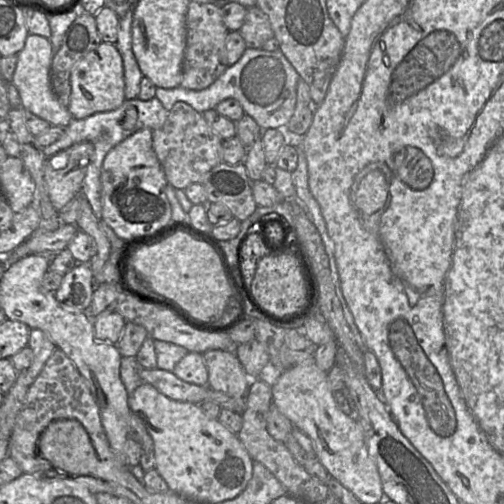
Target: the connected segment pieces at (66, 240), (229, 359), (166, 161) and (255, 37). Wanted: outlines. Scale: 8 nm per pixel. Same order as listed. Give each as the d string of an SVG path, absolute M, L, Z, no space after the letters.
M62 223L54 231L36 231L26 244L31 254L53 256L62 250L67 249L78 228L76 225Z
M210 350L202 353L208 371L208 386L237 399L246 398L253 378L249 376L233 351Z
M176 102L168 111L164 124L152 135L155 154L166 180L175 189L185 189L193 183L203 183L208 172L221 162L222 139L212 130L202 113L184 102Z
M258 7L246 8L246 15L239 34L247 48L262 49L263 44L274 37L268 16Z

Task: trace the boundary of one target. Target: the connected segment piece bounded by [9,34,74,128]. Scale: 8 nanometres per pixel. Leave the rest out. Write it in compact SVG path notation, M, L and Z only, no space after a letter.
M29 34L24 47L17 53L17 65L9 82L17 88L25 110L48 121L51 125L65 128L74 117L69 112L67 105L63 104L53 92L50 81L53 55L54 46L49 38Z

